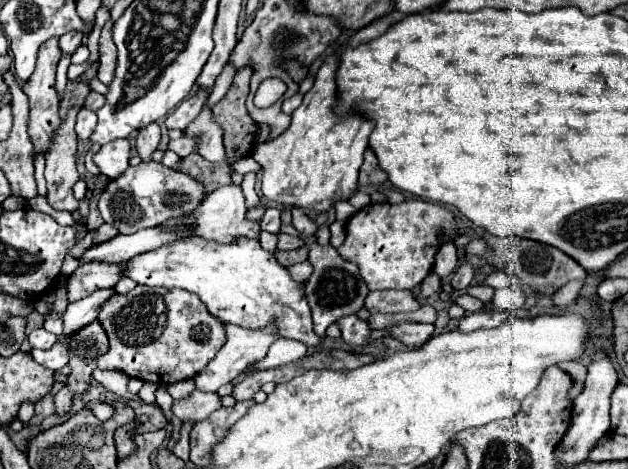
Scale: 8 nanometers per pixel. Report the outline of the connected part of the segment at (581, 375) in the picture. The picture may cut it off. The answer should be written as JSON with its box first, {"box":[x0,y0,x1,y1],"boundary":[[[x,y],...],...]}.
{"box":[558,362,586,398],"boundary":[[[560,362],[558,364],[564,372],[568,372],[570,376],[572,376],[572,380],[574,380],[574,388],[572,388],[572,392],[570,392],[570,396],[574,398],[574,396],[578,396],[580,392],[582,392],[582,388],[584,388],[584,380],[586,380],[586,366],[582,366],[580,362]]]}

